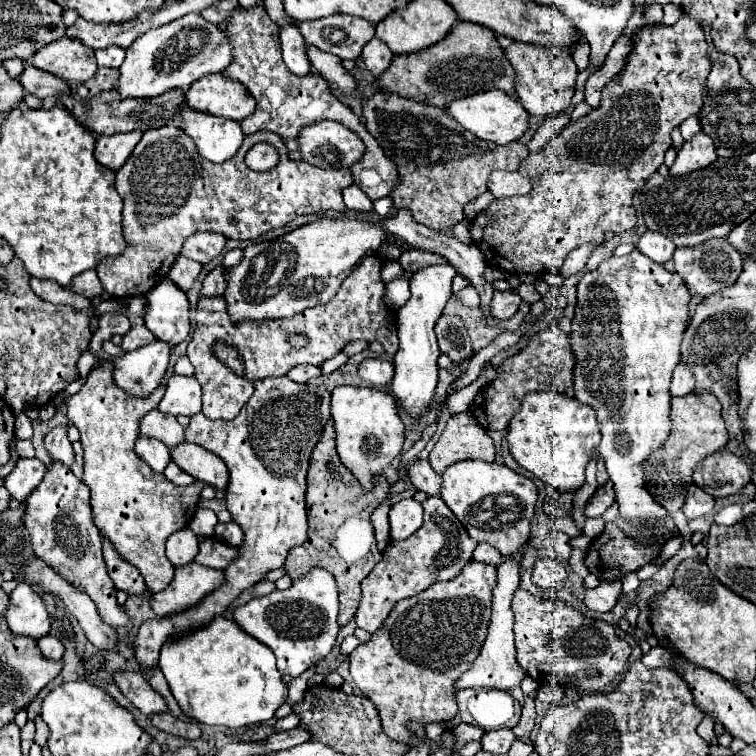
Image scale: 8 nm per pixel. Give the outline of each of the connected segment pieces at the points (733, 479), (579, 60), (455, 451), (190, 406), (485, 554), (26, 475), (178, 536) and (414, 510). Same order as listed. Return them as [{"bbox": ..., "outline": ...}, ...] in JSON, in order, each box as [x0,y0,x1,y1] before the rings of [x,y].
[{"bbox":[693,450,751,498],"outline":[[[719,450],[707,456],[695,470],[693,482],[715,498],[723,498],[739,492],[745,484],[751,482],[749,466],[731,454],[729,450]]]},{"bbox":[572,39,590,72],"outline":[[[581,39],[572,52],[572,58],[579,69],[579,72],[589,66],[590,46],[585,39]]]},{"bbox":[429,412,495,474],"outline":[[[467,412],[449,418],[435,448],[429,454],[429,462],[437,474],[443,474],[447,466],[459,460],[495,460],[495,446],[485,428],[473,420]]]},{"bbox":[159,376,201,416],"outline":[[[171,376],[159,410],[171,416],[193,416],[201,412],[201,386],[193,376]]]},{"bbox":[473,544,501,566],"outline":[[[479,544],[475,548],[475,552],[473,552],[473,560],[497,566],[497,564],[501,564],[501,554],[493,546],[489,546],[489,544]]]},{"bbox":[3,458,45,502],"outline":[[[19,458],[11,474],[5,476],[3,484],[13,498],[23,502],[37,488],[41,478],[45,476],[45,470],[45,464],[37,458]]]},{"bbox":[167,528,199,566],"outline":[[[183,528],[179,532],[175,532],[173,536],[169,536],[167,540],[167,558],[175,564],[175,566],[183,566],[193,562],[193,558],[199,552],[199,538],[193,536],[193,532],[189,532],[189,528]]]},{"bbox":[389,498,423,540],"outline":[[[413,498],[397,502],[389,510],[389,524],[391,524],[389,534],[393,540],[407,540],[423,524],[421,504],[415,502]]]}]

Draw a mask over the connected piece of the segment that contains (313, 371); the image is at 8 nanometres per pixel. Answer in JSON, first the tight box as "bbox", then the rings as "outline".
{"bbox":[287,366,321,382],"outline":[[[295,366],[289,374],[287,374],[293,382],[307,382],[311,378],[321,376],[321,368],[317,366]]]}

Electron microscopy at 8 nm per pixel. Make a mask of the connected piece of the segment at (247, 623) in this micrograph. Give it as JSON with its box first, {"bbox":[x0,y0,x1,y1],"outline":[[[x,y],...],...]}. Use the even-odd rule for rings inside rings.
{"bbox":[233,568,339,678],"outline":[[[313,568],[313,572],[293,582],[289,590],[275,590],[269,596],[253,598],[247,604],[237,606],[233,620],[243,632],[273,650],[281,674],[297,678],[331,652],[339,632],[337,612],[339,602],[333,576],[321,568]]]}

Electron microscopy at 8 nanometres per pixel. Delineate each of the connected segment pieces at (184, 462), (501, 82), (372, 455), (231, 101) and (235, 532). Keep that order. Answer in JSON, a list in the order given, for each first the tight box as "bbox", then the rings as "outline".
[{"bbox":[171,442,229,492],"outline":[[[183,442],[171,450],[171,458],[181,470],[191,474],[195,480],[213,486],[217,492],[225,492],[229,482],[229,470],[225,468],[225,462],[213,452],[207,452],[197,444]]]},{"bbox":[375,20,515,108],"outline":[[[457,20],[449,34],[437,44],[421,52],[393,56],[389,70],[375,78],[375,86],[381,92],[397,94],[437,108],[447,108],[449,102],[469,94],[477,94],[481,90],[497,88],[515,94],[515,72],[489,28]]]},{"bbox":[331,386,405,492],"outline":[[[337,386],[331,392],[331,416],[335,424],[335,444],[341,462],[353,472],[365,492],[373,488],[383,470],[403,450],[405,426],[397,414],[393,398],[373,388]]]},{"bbox":[185,74,255,120],"outline":[[[213,74],[197,80],[185,94],[185,104],[197,112],[223,116],[229,120],[245,120],[255,112],[255,100],[243,84],[229,80],[223,74]]]},{"bbox":[215,522,243,546],"outline":[[[227,522],[227,524],[217,524],[215,528],[215,536],[231,546],[239,546],[243,540],[243,534],[239,530],[239,526],[235,522]]]}]

